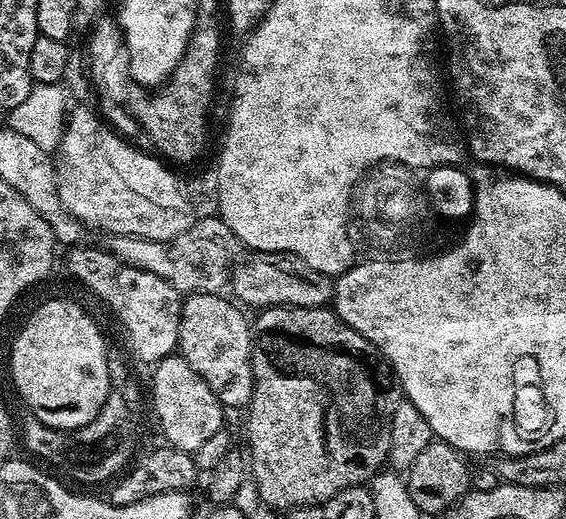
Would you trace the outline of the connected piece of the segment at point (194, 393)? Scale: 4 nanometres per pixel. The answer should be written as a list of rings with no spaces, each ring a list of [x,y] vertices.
[[[180,355],[164,357],[152,366],[153,369],[153,409],[157,412],[157,421],[161,424],[161,433],[172,448],[192,455],[196,449],[215,431],[223,427],[221,401],[207,387],[205,380],[196,373],[185,358]]]

